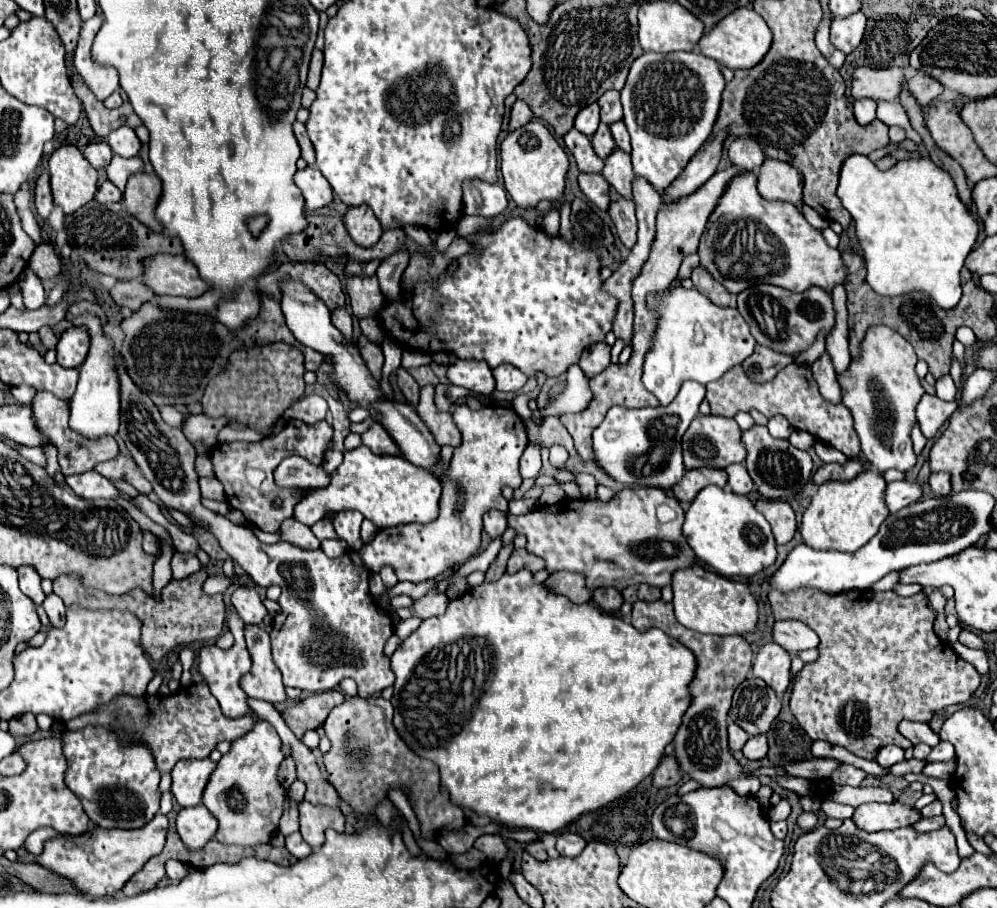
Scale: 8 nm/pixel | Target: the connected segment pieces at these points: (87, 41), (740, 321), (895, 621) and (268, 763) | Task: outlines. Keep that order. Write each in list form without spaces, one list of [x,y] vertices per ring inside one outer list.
[[[93,17],[89,21],[83,21],[81,33],[79,33],[79,43],[75,47],[73,55],[73,67],[85,81],[85,85],[93,91],[93,95],[99,101],[105,101],[117,87],[119,87],[119,77],[113,67],[101,67],[91,61],[91,45],[101,27],[101,17]]]
[[[667,287],[651,293],[647,305],[657,313],[657,325],[651,337],[651,349],[643,361],[643,387],[653,393],[661,405],[669,405],[685,381],[707,385],[717,381],[725,371],[741,365],[755,347],[749,325],[737,309],[721,309],[701,295],[695,287]]]
[[[809,589],[809,591],[801,591],[801,593],[777,593],[777,591],[771,591],[771,593],[769,593],[769,603],[771,603],[771,611],[773,611],[773,617],[775,617],[775,619],[797,619],[797,621],[803,621],[803,623],[809,625],[809,627],[819,635],[819,639],[821,639],[821,643],[819,643],[819,647],[817,647],[817,649],[819,649],[819,659],[813,661],[813,663],[807,663],[807,665],[803,667],[803,671],[797,675],[795,685],[793,685],[793,691],[791,691],[791,703],[789,703],[793,717],[797,719],[797,723],[801,725],[801,729],[803,729],[813,741],[815,741],[815,739],[825,739],[825,741],[829,741],[829,743],[833,743],[833,745],[841,745],[841,747],[849,749],[853,755],[863,757],[863,759],[875,759],[875,757],[877,757],[877,751],[879,751],[881,747],[889,745],[889,743],[907,749],[907,747],[911,747],[911,743],[909,743],[909,741],[899,733],[899,729],[897,729],[903,719],[909,719],[909,721],[925,721],[925,723],[927,723],[927,721],[931,721],[931,717],[933,717],[937,711],[941,711],[941,709],[945,709],[945,707],[949,707],[949,705],[967,701],[967,699],[975,693],[975,689],[979,687],[981,677],[979,677],[977,669],[975,669],[971,663],[963,661],[963,659],[951,649],[951,645],[949,645],[947,641],[941,641],[941,639],[935,635],[935,631],[933,631],[935,613],[929,609],[929,599],[927,599],[925,593],[917,593],[917,595],[913,595],[913,597],[901,597],[901,595],[897,595],[895,591],[877,591],[877,593],[873,593],[873,591],[849,591],[849,593],[837,593],[837,595],[831,595],[831,593],[813,593],[811,589]]]
[[[257,719],[249,733],[231,741],[229,753],[219,759],[217,769],[211,773],[203,791],[203,805],[219,821],[215,835],[217,841],[223,845],[251,847],[271,839],[271,835],[277,831],[285,803],[285,787],[277,779],[283,759],[281,739],[273,725],[263,719]]]

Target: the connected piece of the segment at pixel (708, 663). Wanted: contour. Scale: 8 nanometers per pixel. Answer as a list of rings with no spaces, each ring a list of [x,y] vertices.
[[[637,601],[633,605],[633,617],[631,625],[637,631],[647,631],[649,627],[663,629],[669,637],[677,639],[683,643],[689,651],[693,651],[697,659],[697,671],[693,681],[689,683],[689,693],[691,693],[691,705],[683,715],[683,721],[673,737],[673,749],[675,749],[675,759],[679,763],[679,769],[685,777],[701,783],[703,787],[721,787],[733,779],[741,777],[759,777],[759,775],[783,775],[791,777],[783,767],[759,767],[753,771],[747,771],[741,767],[735,757],[729,751],[727,745],[727,713],[731,709],[731,697],[733,691],[737,689],[739,683],[745,681],[751,663],[753,663],[753,651],[751,645],[745,641],[743,635],[701,635],[695,631],[689,631],[683,627],[675,615],[673,615],[673,605],[665,601]]]

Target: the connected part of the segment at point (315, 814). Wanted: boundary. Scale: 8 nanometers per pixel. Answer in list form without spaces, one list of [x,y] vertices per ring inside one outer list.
[[[307,801],[299,803],[299,823],[303,839],[313,847],[319,849],[325,843],[325,829],[335,829],[343,833],[345,817],[339,809],[331,809],[327,805],[311,805]]]

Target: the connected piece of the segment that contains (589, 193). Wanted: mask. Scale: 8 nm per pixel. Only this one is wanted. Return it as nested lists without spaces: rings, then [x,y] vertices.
[[[581,173],[579,187],[593,205],[597,205],[601,211],[607,211],[607,207],[609,207],[609,183],[603,179],[603,175]]]

